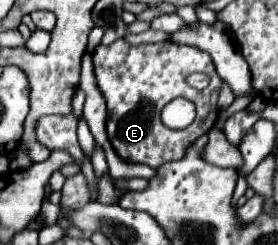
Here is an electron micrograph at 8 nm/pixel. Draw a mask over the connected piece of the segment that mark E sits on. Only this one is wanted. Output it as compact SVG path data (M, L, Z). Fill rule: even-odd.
M117 39L113 45L99 45L93 51L93 65L97 87L107 101L107 135L123 161L145 163L157 169L167 161L181 159L185 149L197 137L209 133L219 117L217 97L223 81L215 73L215 67L211 67L209 55L197 47L175 45L171 41L133 47ZM191 73L209 75L209 85L203 91L193 89L185 81ZM177 97L185 97L197 107L195 121L183 131L169 129L161 123L161 109Z

